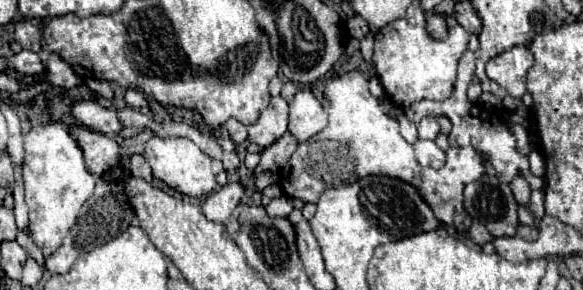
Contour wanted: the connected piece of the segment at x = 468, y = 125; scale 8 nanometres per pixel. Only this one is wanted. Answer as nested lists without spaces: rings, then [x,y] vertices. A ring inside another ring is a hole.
[[[466,52],[466,56],[458,64],[458,80],[456,80],[452,96],[448,100],[444,100],[444,102],[420,100],[420,102],[412,104],[404,114],[406,114],[408,120],[422,120],[424,116],[436,116],[436,118],[438,116],[448,116],[450,122],[452,122],[452,132],[448,136],[450,146],[466,146],[466,142],[468,142],[470,146],[474,146],[476,150],[484,152],[490,158],[490,164],[494,166],[494,170],[498,174],[498,180],[510,184],[514,178],[522,176],[522,178],[526,178],[532,184],[534,182],[534,174],[530,172],[528,156],[518,150],[516,136],[512,134],[512,130],[508,128],[508,124],[504,124],[498,116],[486,114],[478,104],[474,104],[474,102],[468,100],[466,92],[468,92],[468,88],[472,84],[474,68],[476,68],[476,56],[474,56],[474,52]],[[486,118],[490,118],[490,120],[486,120]]]

